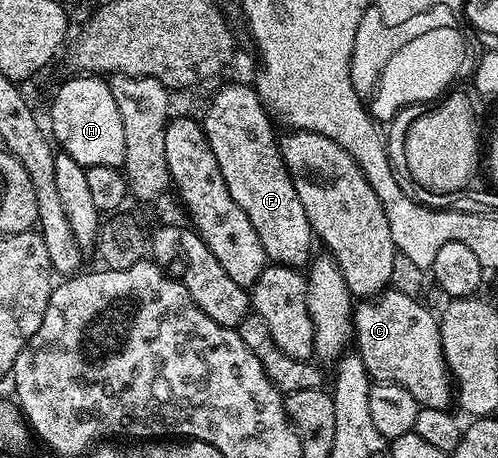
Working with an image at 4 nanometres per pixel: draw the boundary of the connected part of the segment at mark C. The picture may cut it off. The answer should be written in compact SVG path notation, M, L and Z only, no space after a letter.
M388 288L354 307L353 346L361 356L367 373L375 382L401 384L419 401L420 407L448 409L453 402L453 379L441 348L439 318L431 315L417 299L403 290Z

